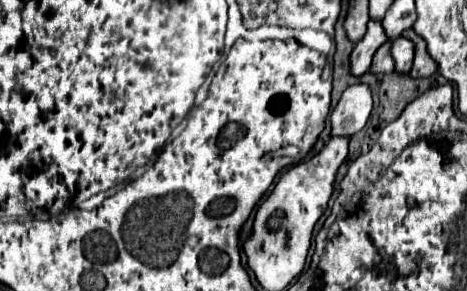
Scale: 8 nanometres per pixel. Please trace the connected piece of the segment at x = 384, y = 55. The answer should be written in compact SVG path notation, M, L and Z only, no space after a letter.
M391 39L383 45L383 49L377 49L373 55L373 63L371 63L371 71L373 73L391 73L395 71L395 61L391 57Z

